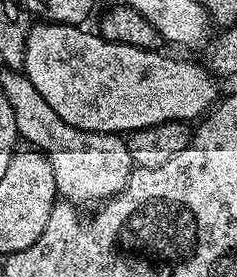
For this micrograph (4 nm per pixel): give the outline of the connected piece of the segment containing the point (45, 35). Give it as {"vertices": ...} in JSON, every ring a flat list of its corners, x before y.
{"vertices":[[38,22,31,25,28,43,25,44,25,64,22,72,26,78,32,81,37,92,43,96,56,114,60,116,70,127,76,127,82,131,104,132,105,134,129,134,132,131,143,130,146,127,152,127,160,123,168,122,192,122,203,117,219,99,218,86,214,82,215,77,203,66,203,68,188,60,178,60,170,56,162,55,161,51,152,51,136,48,134,45,116,44,114,41,104,41,102,36,95,31,88,32,85,27,62,25,59,22]]}

